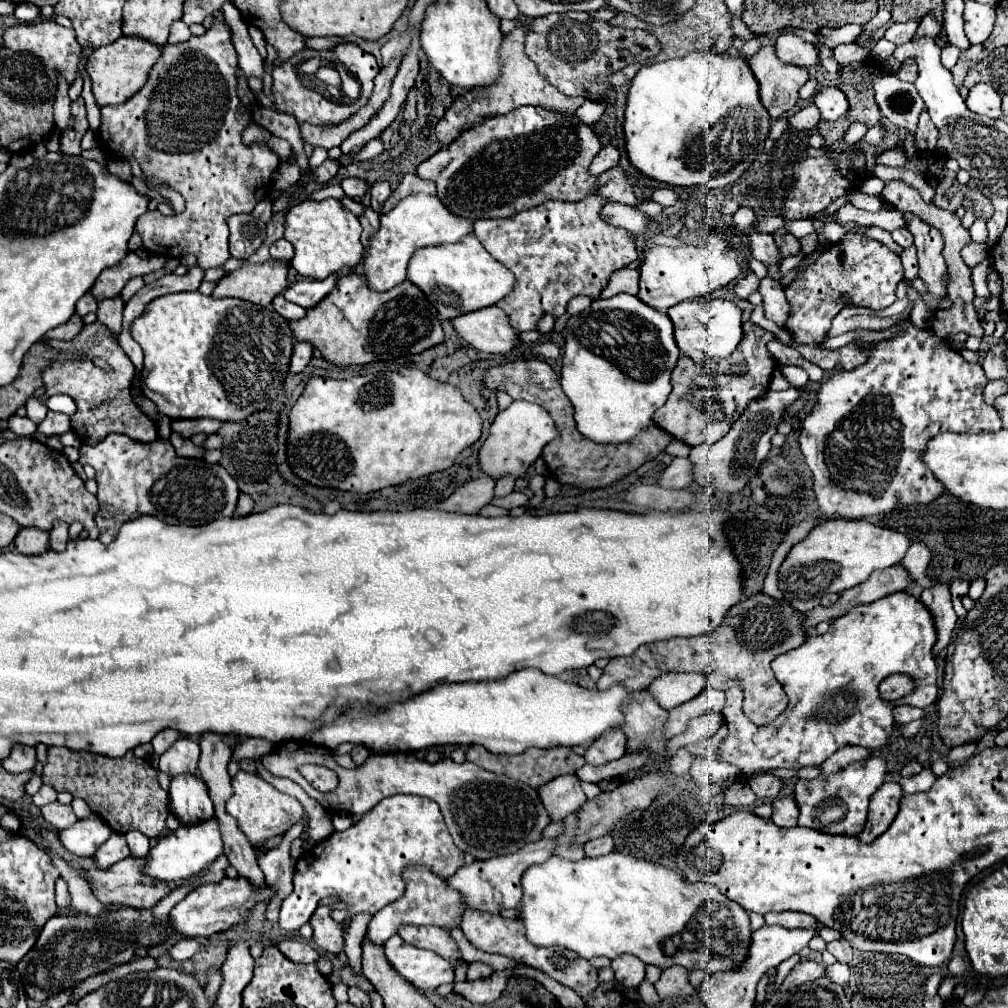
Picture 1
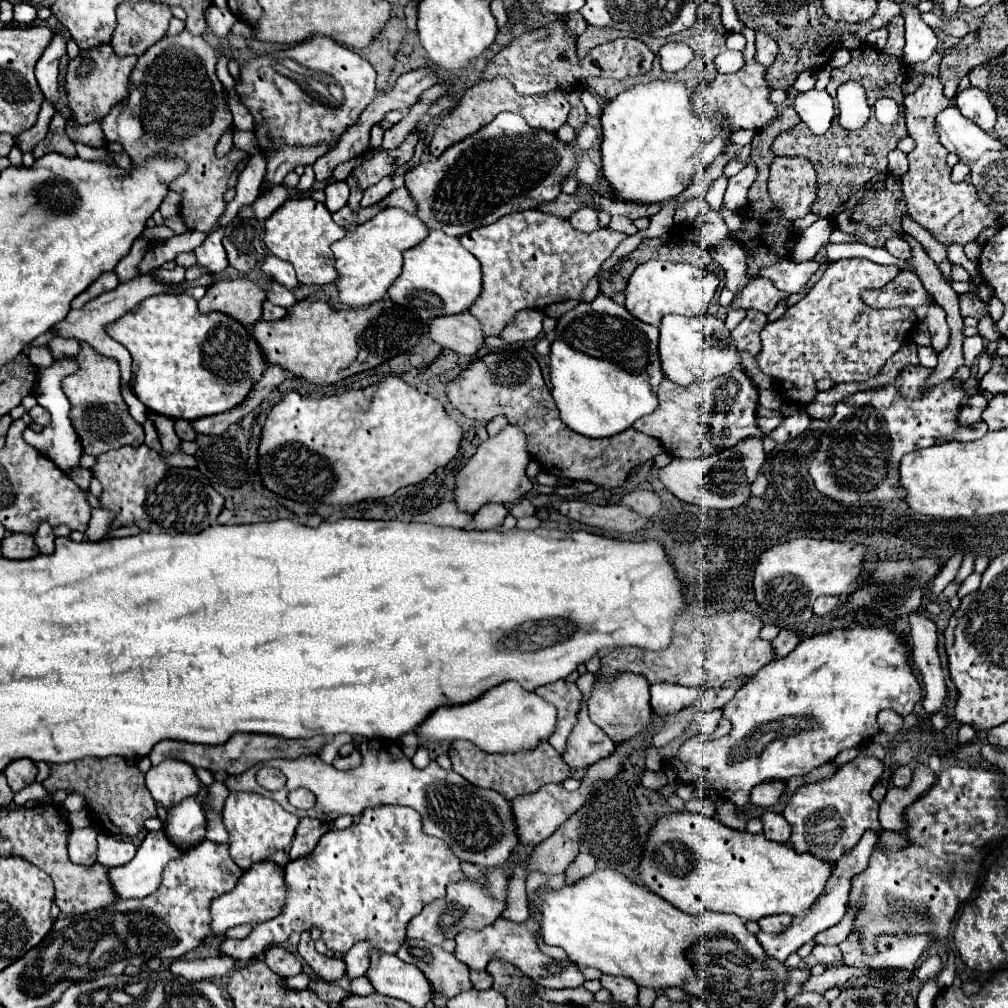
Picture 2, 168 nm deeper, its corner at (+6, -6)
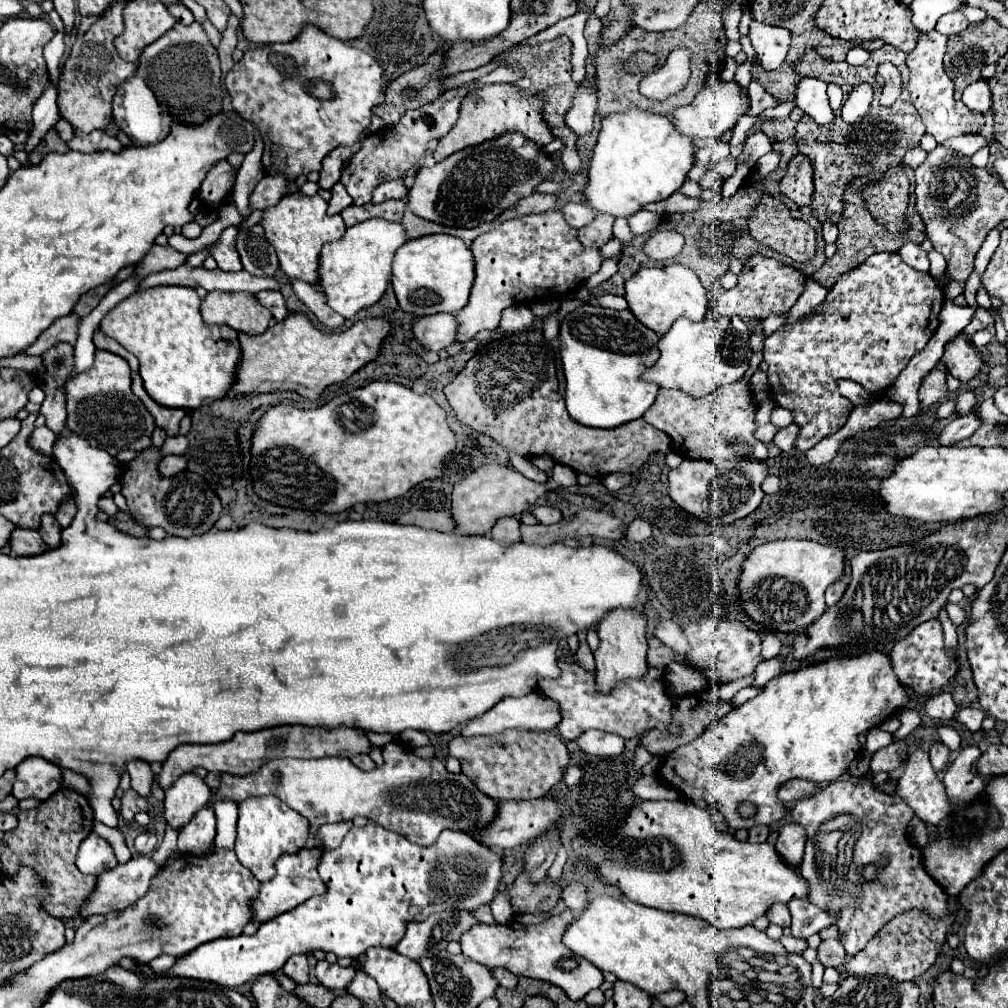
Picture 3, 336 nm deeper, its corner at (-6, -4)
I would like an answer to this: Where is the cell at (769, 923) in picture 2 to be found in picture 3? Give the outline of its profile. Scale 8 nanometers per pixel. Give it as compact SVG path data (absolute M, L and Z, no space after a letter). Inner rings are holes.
M773 905L773 909L767 911L765 915L767 915L769 923L775 923L783 929L789 929L789 925L791 925L791 915L789 915L787 905Z

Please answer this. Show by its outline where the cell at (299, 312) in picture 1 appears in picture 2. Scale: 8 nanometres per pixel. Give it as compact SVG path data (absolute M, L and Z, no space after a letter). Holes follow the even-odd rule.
M265 301L263 303L263 319L265 321L277 321L277 319L283 319L285 315L287 315L287 309L277 307L271 301Z

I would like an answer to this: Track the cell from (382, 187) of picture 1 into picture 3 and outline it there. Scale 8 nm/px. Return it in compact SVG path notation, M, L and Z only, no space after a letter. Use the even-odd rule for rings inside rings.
M393 179L387 183L381 183L373 191L373 203L383 203L387 199L405 199L407 197L407 187L403 185L403 179Z

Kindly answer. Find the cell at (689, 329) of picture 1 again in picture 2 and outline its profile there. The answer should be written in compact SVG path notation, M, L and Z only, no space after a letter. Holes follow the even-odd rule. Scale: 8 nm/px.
M667 315L661 321L661 337L659 337L659 357L663 365L665 377L679 385L689 385L693 381L711 381L717 375L727 375L737 363L739 355L731 337L727 335L721 319L703 315L703 317L681 317Z

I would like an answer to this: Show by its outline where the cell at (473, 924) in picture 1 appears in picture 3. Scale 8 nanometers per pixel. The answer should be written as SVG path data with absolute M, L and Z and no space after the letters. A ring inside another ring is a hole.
M567 909L561 915L549 917L547 921L543 921L539 925L529 925L529 927L523 927L519 923L513 923L513 925L477 923L461 935L459 943L461 943L461 951L469 959L483 963L489 969L505 967L515 975L549 981L549 983L561 987L571 997L571 1001L579 1001L591 989L597 989L603 983L603 973L593 963L589 963L583 957L577 957L571 949L567 949L563 945L561 937L573 919L575 919L575 913Z

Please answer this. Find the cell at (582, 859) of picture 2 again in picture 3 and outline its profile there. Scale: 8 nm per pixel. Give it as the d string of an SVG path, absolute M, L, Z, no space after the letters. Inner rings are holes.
M573 883L573 885L565 887L563 893L561 893L561 901L569 909L573 909L575 913L581 913L585 909L585 905L587 905L585 897L587 897L587 891L585 891L585 887L581 883Z

